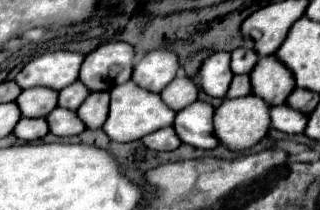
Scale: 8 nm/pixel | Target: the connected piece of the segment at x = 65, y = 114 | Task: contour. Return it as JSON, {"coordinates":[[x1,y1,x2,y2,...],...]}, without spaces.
{"coordinates":[[56,107,48,117,46,121,50,123,50,131,54,135,60,135,60,137,70,137,70,135,78,135,86,129,86,125,82,123,82,119,78,117,76,111,70,111,70,109,64,109,64,107]]}

